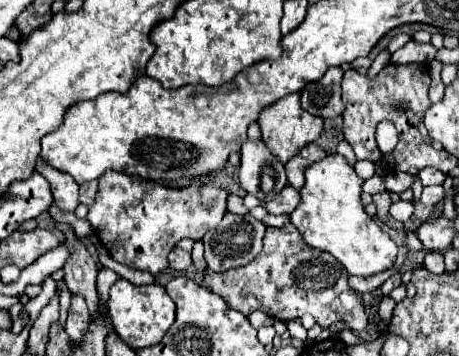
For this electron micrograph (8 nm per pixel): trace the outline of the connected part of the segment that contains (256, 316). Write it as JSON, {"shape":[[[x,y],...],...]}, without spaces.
{"shape":[[[254,311],[248,316],[251,325],[255,329],[259,329],[263,326],[271,326],[274,323],[274,318],[266,315],[262,311]]]}

